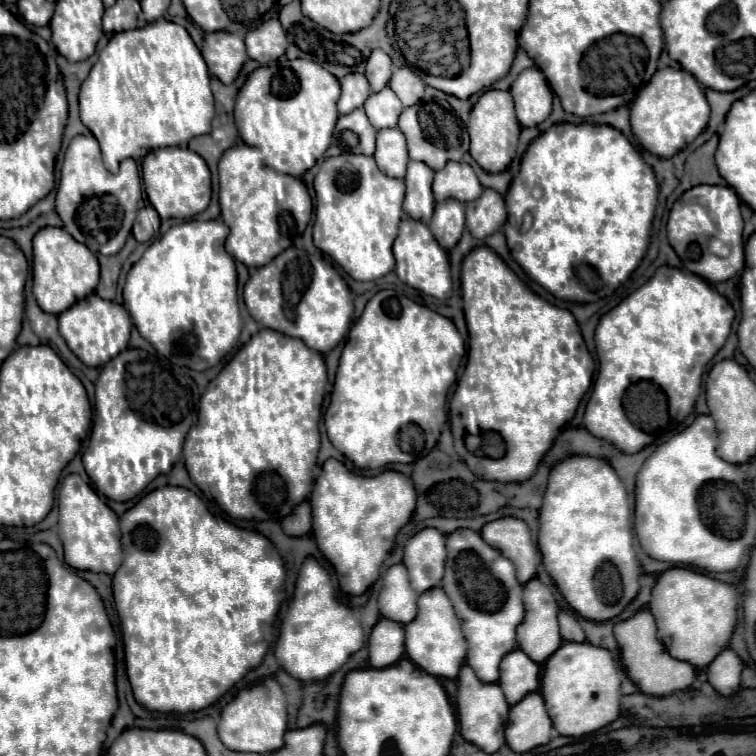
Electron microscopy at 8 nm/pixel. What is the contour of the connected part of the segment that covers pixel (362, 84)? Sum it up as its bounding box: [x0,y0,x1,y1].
[338,73,370,115]

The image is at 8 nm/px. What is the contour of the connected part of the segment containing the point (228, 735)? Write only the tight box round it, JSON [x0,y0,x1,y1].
[218,683,288,753]

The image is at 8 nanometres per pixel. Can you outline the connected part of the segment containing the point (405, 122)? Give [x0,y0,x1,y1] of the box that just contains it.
[398,101,466,171]

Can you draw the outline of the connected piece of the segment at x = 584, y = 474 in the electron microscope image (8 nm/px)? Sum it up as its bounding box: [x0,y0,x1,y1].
[538,455,640,621]

